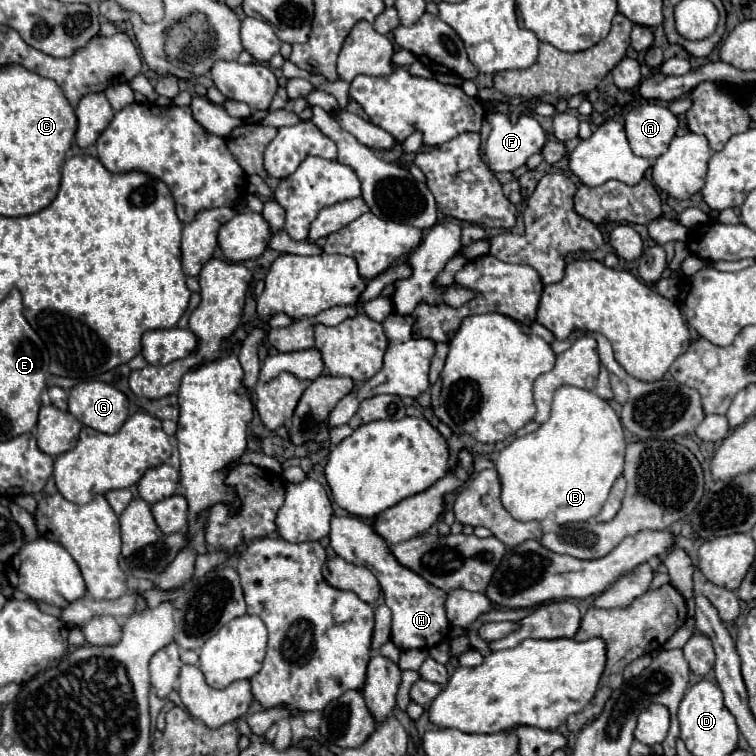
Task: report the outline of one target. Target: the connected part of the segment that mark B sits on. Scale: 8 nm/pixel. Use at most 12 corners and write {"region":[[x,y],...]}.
{"region":[[590,390],[496,458],[516,520],[594,518],[624,428]]}

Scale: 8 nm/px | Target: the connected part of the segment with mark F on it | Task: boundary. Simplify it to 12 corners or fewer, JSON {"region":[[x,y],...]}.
{"region":[[488,114],[484,144],[492,172],[514,172],[546,142],[528,114]]}

